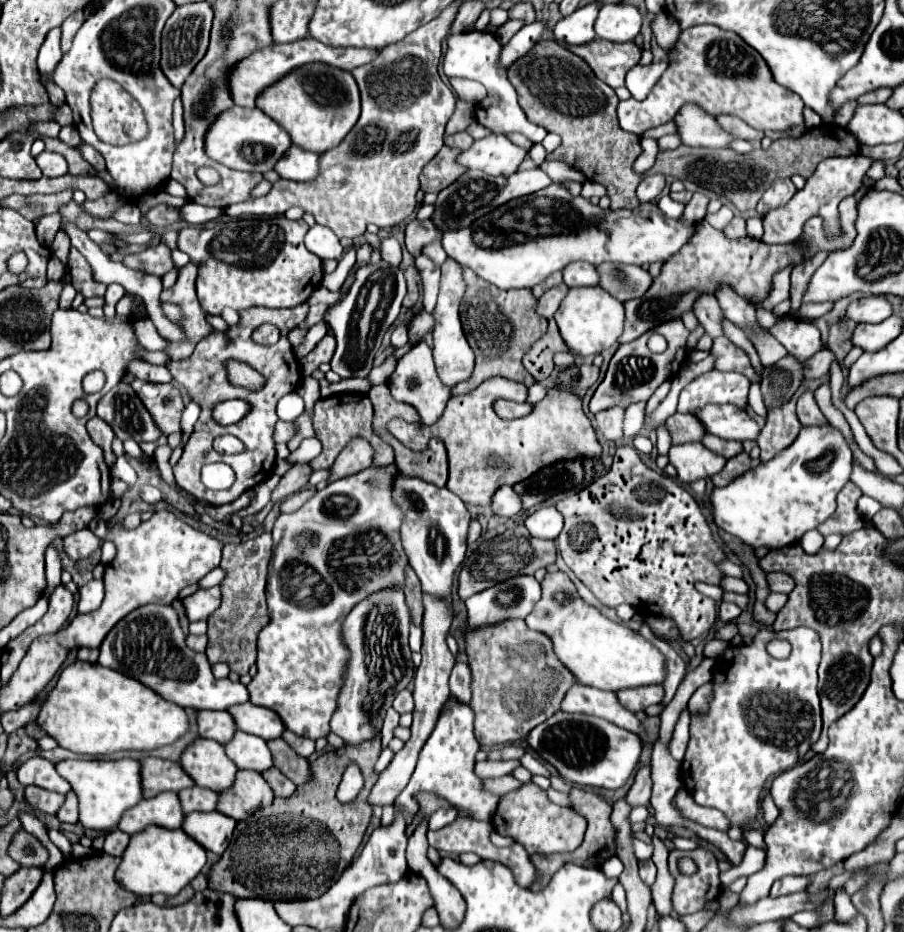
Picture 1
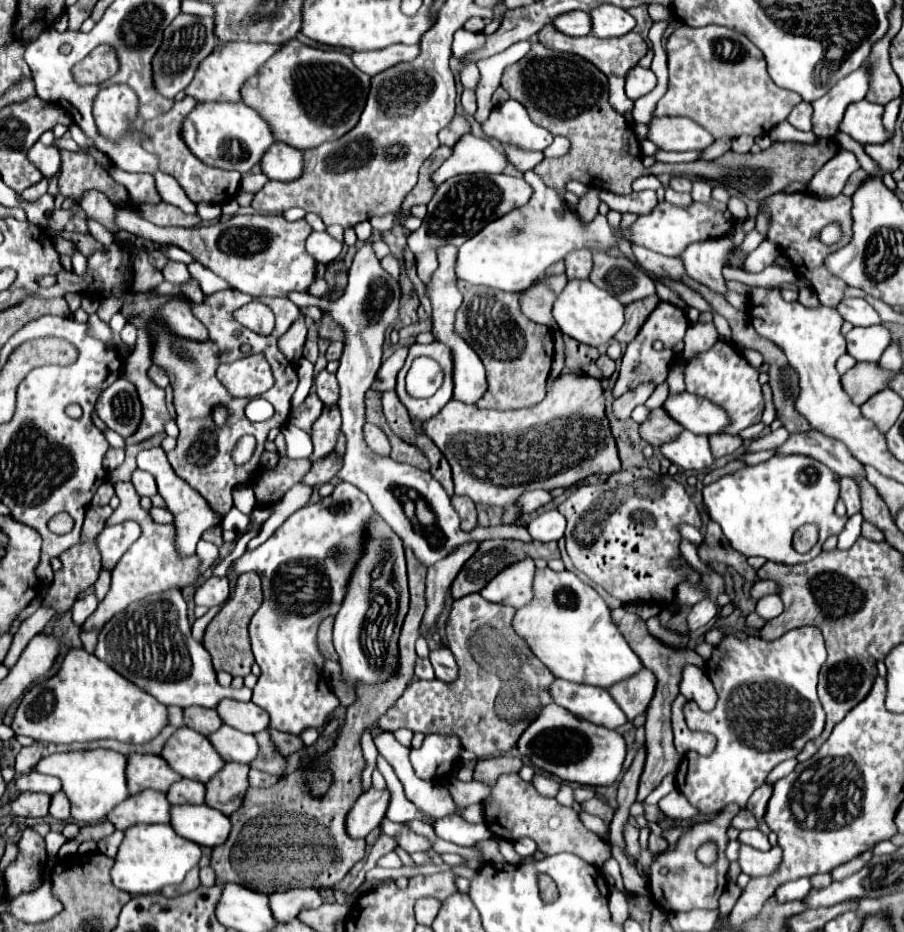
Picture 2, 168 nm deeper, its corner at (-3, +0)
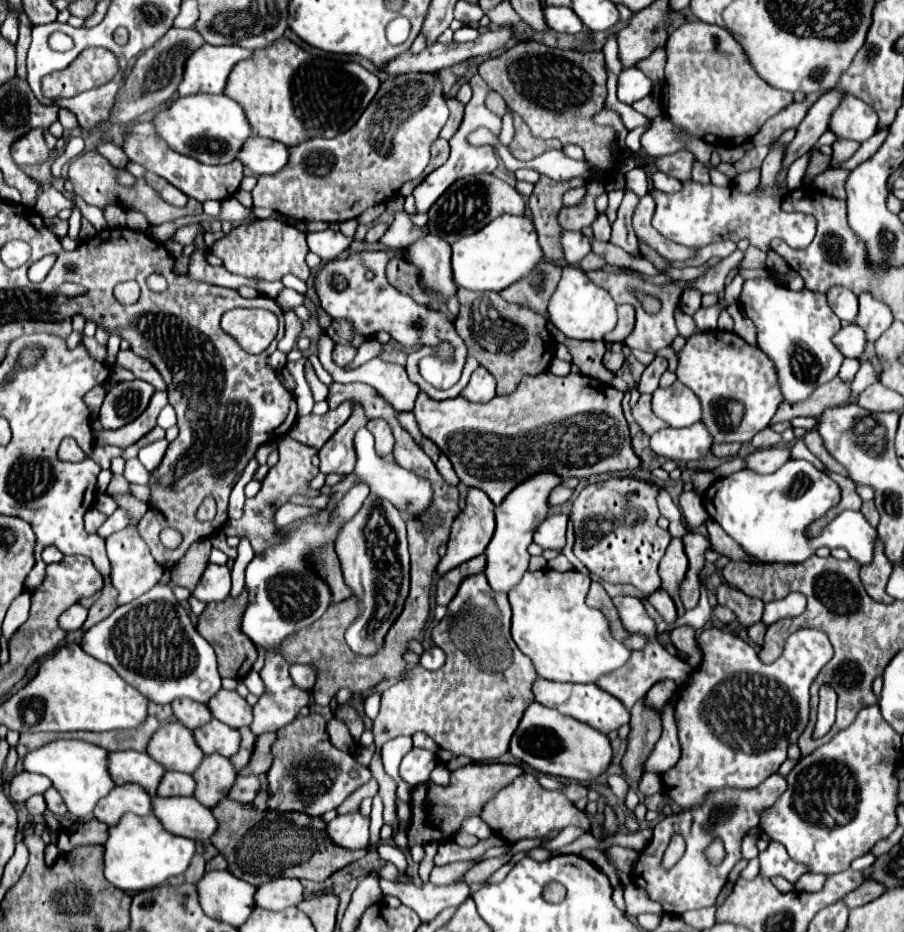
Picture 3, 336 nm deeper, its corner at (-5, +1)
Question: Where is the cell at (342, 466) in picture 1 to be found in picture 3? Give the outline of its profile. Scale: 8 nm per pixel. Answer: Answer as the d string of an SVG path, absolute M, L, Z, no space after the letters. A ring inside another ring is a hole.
M373 418L373 420L367 424L367 430L375 436L375 450L379 452L379 456L391 454L391 450L393 450L393 434L391 434L389 424L387 424L385 420Z

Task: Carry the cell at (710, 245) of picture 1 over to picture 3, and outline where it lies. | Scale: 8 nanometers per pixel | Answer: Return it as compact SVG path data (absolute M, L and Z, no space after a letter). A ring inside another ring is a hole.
M629 304L617 306L617 326L605 336L605 342L625 340L625 336L631 332L633 324L635 324L635 312L633 312L633 306L629 306Z

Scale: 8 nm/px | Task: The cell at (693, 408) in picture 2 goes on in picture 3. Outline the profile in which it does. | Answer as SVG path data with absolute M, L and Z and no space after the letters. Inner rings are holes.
M673 382L667 388L657 388L653 392L651 410L673 428L685 428L701 420L699 398L679 382Z

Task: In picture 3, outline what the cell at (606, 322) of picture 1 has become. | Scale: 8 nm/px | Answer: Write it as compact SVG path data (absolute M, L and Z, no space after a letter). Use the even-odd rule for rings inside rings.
M569 264L563 266L563 276L547 304L547 310L551 324L567 338L577 340L603 340L603 336L611 332L617 322L617 304L613 302L609 292L595 286L579 266Z

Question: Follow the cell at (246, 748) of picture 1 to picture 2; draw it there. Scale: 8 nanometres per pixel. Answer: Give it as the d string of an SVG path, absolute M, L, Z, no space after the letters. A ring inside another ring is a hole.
M223 725L219 731L215 731L209 737L209 741L215 745L215 749L225 761L249 765L259 753L259 743L255 741L253 735L237 731L229 725Z

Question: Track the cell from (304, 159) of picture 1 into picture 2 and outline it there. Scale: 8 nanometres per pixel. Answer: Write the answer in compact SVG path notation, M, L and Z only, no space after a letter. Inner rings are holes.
M273 143L261 159L261 169L269 179L293 181L303 173L303 153L285 143Z

